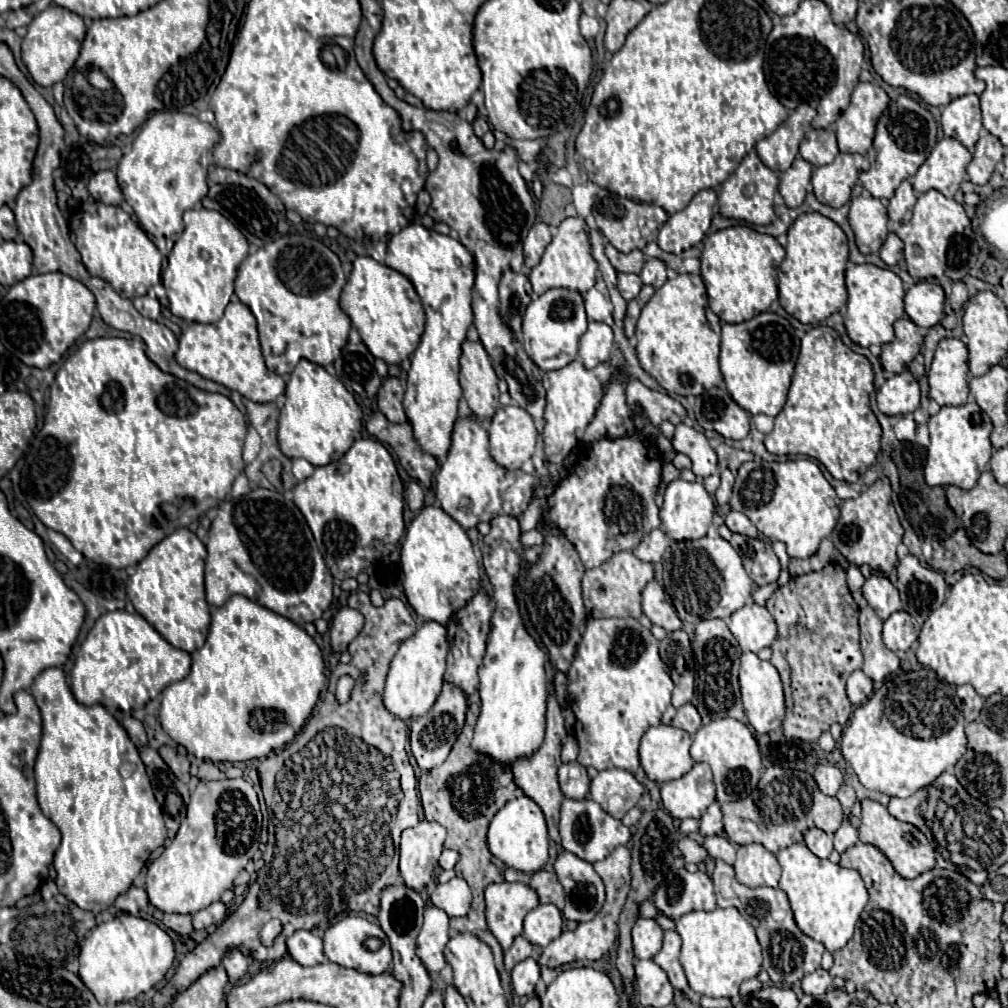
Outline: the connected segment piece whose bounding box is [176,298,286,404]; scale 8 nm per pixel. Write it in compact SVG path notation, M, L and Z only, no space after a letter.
M236 298L226 306L226 312L218 320L218 324L194 322L182 332L180 346L176 350L176 362L182 368L198 372L200 376L214 380L230 390L236 390L244 398L252 402L260 402L260 404L274 402L286 388L286 382L282 380L282 376L268 372L260 352L254 314L250 312L246 304L242 304Z

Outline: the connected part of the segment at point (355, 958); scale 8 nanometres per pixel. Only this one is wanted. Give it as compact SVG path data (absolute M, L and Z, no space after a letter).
M346 916L340 922L332 924L326 934L324 934L324 954L330 962L344 966L344 968L352 968L364 974L384 974L392 962L392 952L390 952L390 944L386 934L382 932L382 928L362 916Z

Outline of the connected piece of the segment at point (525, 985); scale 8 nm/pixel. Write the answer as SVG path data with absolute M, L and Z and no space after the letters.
M526 958L512 968L512 986L518 996L534 996L534 986L540 980L540 966L534 958Z

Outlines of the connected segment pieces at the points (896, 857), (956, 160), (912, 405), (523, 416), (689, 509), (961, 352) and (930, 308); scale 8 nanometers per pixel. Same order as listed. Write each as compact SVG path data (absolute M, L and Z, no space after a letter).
M862 800L862 824L858 828L858 838L864 844L876 846L892 862L894 870L902 878L916 878L922 872L932 870L936 866L934 848L930 846L926 836L918 828L914 828L912 824L900 822L894 816L890 816L886 806L882 806L882 804L874 802L874 800Z
M954 138L940 140L928 160L910 178L916 192L938 190L946 198L954 198L960 184L966 180L966 166L972 154Z
M908 370L890 376L876 396L882 414L910 414L920 406L920 388Z
M518 406L500 408L490 426L490 456L506 470L518 470L532 458L538 442L538 432L532 416Z
M674 480L668 484L666 492L664 492L664 502L660 506L660 530L672 538L672 540L698 540L706 534L708 526L712 524L712 516L714 516L714 500L710 498L710 494L706 492L704 484L694 480Z
M958 338L938 342L928 372L930 398L940 406L962 406L968 400L968 350Z
M918 282L904 296L908 318L920 328L932 328L940 322L944 308L944 290L938 284Z

